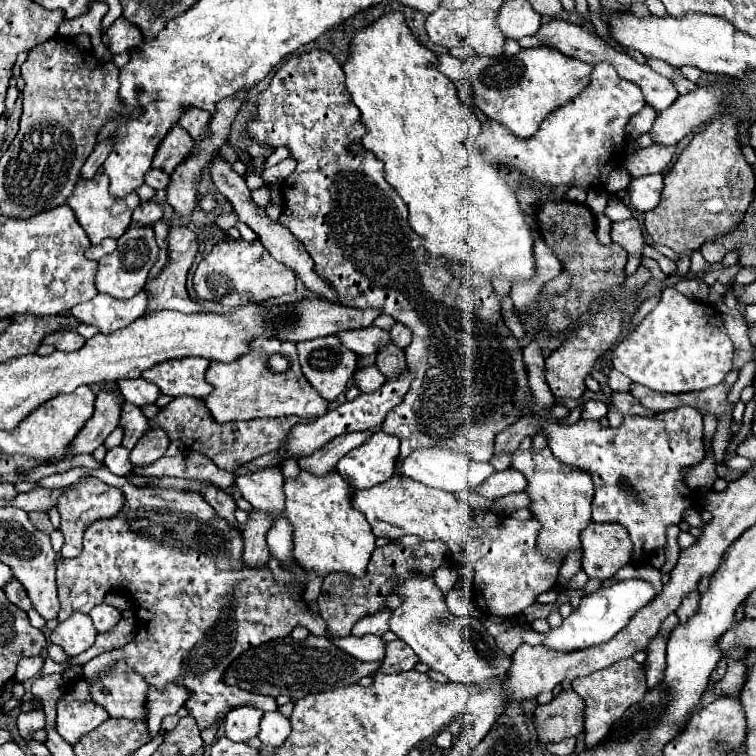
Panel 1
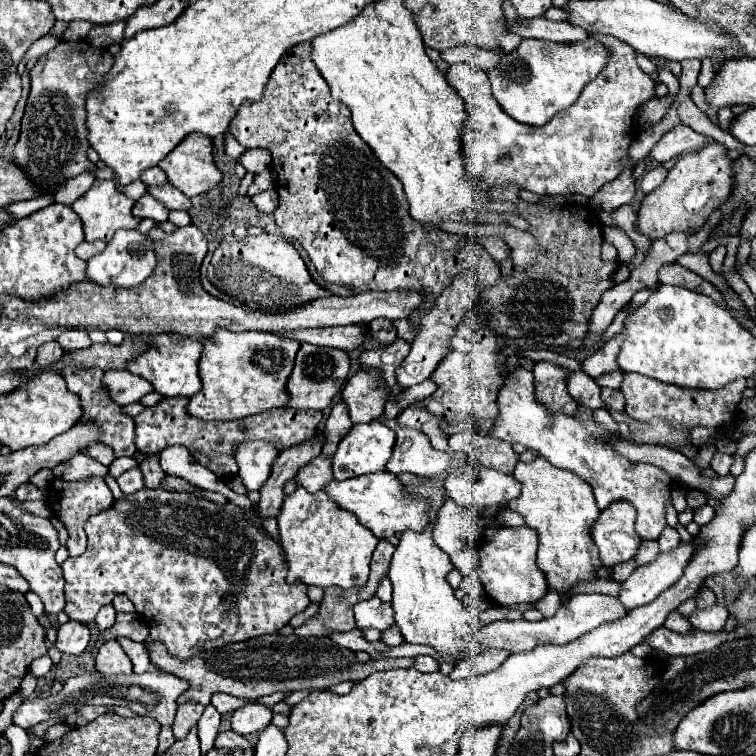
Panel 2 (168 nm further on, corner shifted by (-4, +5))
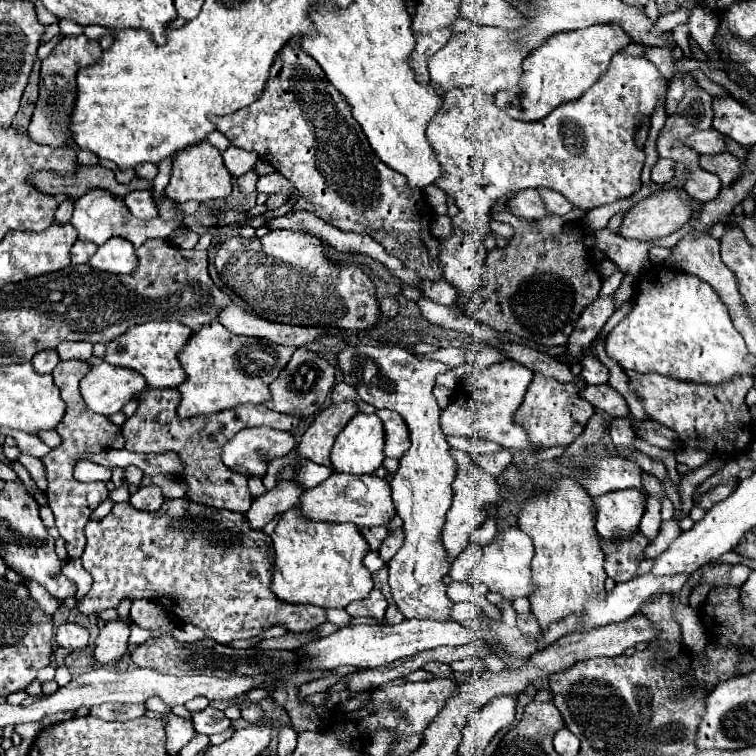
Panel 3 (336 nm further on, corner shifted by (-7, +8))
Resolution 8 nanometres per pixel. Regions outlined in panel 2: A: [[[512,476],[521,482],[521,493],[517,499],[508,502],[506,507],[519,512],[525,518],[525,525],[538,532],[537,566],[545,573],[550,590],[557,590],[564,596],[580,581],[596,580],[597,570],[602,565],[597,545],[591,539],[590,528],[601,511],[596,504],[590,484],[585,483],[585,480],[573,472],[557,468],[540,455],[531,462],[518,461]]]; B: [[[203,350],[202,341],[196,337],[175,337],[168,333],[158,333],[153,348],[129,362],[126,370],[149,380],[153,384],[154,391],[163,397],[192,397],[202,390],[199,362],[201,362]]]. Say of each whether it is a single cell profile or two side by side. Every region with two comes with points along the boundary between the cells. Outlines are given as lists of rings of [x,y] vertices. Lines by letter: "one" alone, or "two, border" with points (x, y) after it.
A: one
B: one

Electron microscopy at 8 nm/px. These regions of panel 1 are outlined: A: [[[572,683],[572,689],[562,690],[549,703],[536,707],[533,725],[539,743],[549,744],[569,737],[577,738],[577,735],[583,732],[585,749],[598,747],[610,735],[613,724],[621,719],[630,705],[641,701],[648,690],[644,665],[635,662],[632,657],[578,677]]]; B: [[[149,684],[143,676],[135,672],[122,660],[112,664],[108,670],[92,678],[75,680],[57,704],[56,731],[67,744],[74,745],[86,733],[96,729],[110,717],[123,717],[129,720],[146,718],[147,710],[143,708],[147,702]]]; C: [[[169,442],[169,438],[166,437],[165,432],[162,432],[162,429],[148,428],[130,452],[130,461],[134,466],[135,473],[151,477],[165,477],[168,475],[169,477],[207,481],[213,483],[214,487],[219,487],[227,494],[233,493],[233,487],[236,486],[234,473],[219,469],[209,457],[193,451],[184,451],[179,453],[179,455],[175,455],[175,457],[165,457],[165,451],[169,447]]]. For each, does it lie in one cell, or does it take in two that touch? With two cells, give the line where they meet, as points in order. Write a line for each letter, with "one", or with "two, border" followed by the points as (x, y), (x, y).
A: two, border (573, 688), (572, 690), (581, 699), (583, 705), (581, 710), (583, 731)
B: two, border (86, 678), (91, 700), (99, 704), (109, 715)
C: two, border (164, 456), (161, 456), (147, 467), (134, 468)

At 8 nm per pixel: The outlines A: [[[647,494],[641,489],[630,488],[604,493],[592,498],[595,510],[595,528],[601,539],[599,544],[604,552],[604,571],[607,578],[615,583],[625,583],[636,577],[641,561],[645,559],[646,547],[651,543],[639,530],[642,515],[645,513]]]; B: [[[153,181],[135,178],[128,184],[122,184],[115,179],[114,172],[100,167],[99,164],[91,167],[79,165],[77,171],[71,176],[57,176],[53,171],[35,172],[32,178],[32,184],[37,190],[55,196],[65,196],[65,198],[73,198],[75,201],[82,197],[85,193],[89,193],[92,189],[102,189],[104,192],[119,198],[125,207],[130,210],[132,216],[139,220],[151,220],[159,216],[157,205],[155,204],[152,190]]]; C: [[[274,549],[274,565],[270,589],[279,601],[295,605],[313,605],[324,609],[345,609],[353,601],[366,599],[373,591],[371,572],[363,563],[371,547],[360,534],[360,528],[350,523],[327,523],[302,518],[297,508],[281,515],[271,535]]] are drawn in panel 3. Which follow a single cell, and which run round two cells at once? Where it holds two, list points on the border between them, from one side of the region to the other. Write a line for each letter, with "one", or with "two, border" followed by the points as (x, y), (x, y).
A: two, border (639, 530), (629, 538), (615, 539), (613, 541), (601, 539)
B: two, border (150, 191), (147, 189), (132, 190), (120, 199)
C: one

